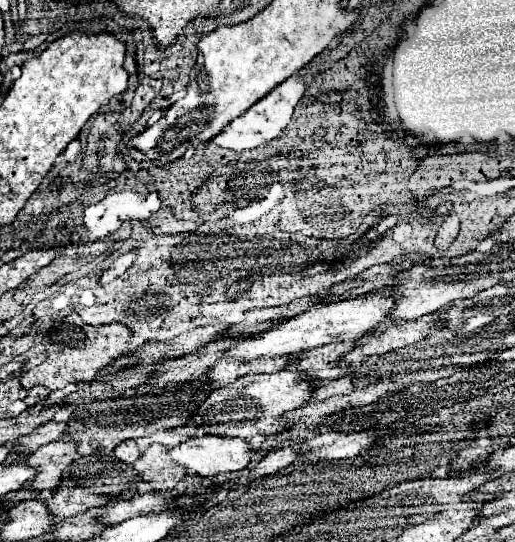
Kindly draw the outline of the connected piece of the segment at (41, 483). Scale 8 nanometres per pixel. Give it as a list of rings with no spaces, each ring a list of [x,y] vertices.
[[[62,439],[36,449],[26,459],[28,465],[32,465],[38,473],[34,481],[34,489],[56,491],[62,481],[64,467],[68,467],[76,459],[78,459],[78,451],[76,451],[76,441],[72,439]]]

